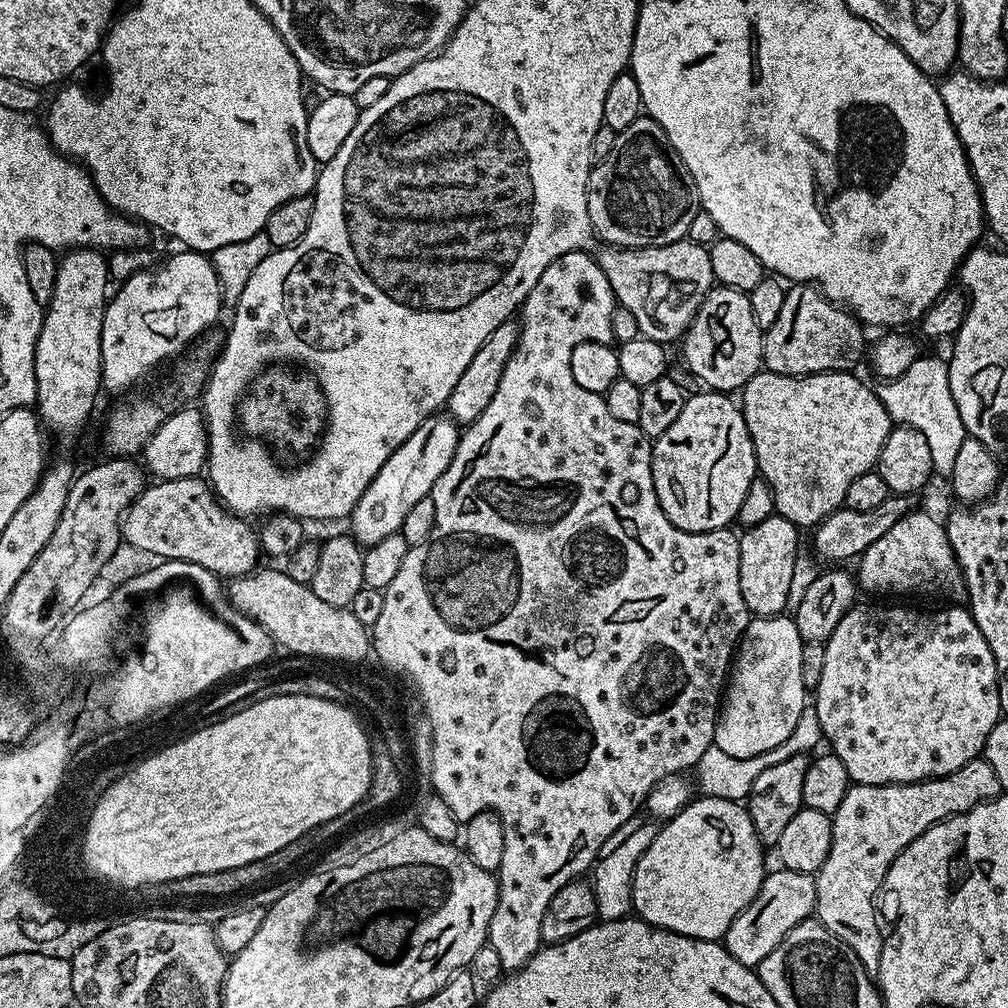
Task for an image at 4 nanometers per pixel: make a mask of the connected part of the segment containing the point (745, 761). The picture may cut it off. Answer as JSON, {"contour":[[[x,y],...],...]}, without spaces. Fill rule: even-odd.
{"contour":[[[806,704],[802,710],[802,714],[798,718],[798,727],[794,728],[794,733],[786,738],[786,742],[776,746],[773,750],[768,750],[763,754],[758,754],[754,758],[735,758],[730,754],[723,753],[714,744],[707,748],[702,754],[702,758],[696,764],[694,775],[697,789],[706,796],[718,797],[723,800],[735,800],[737,802],[747,799],[750,790],[753,788],[755,779],[763,771],[770,769],[771,766],[778,766],[786,759],[796,757],[798,755],[811,753],[819,743],[823,741],[821,734],[821,723],[818,721],[818,712],[814,704]]]}

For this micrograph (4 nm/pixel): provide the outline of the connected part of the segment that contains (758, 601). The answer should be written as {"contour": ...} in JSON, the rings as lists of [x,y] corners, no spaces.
{"contour":[[[775,514],[766,518],[766,522],[758,522],[758,526],[745,528],[739,533],[738,578],[742,586],[742,598],[753,617],[778,616],[785,611],[795,558],[802,548],[799,534],[797,525]]]}

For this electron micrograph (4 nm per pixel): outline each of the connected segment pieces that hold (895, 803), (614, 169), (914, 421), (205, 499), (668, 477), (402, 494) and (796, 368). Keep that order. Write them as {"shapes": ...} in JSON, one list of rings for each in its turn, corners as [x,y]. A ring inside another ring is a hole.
{"shapes":[[[[983,758],[966,762],[966,766],[945,776],[913,784],[852,784],[838,810],[831,813],[830,854],[814,874],[815,919],[858,954],[868,973],[879,973],[885,933],[878,919],[878,897],[894,858],[930,826],[992,800],[1001,791],[990,762]]],[[[641,114],[634,122],[630,122],[630,126],[626,126],[626,130],[616,134],[610,154],[606,154],[606,158],[593,167],[588,179],[588,209],[592,231],[605,245],[649,248],[685,239],[688,227],[701,207],[694,178],[674,150],[670,138],[666,138],[666,130],[662,130],[662,126],[658,126],[658,122],[647,114]]],[[[921,355],[914,366],[906,370],[906,374],[898,374],[898,378],[885,380],[879,386],[881,388],[877,387],[875,394],[888,417],[897,425],[913,428],[924,435],[926,442],[930,442],[933,473],[937,477],[948,478],[966,433],[962,426],[962,414],[958,414],[958,406],[954,402],[954,394],[950,394],[947,363],[936,356]]],[[[187,476],[149,483],[120,517],[120,534],[127,547],[160,556],[161,561],[185,560],[215,572],[217,577],[235,578],[253,571],[262,560],[257,529],[248,524],[216,499],[207,479]]],[[[699,390],[687,397],[682,406],[682,414],[670,425],[666,434],[655,437],[652,446],[652,477],[654,490],[666,518],[674,527],[683,532],[710,534],[715,528],[728,528],[735,521],[738,506],[750,490],[750,482],[757,479],[756,455],[744,414],[739,403],[732,401],[731,395]]],[[[433,414],[425,418],[422,426],[418,426],[418,430],[414,430],[414,434],[410,434],[410,438],[406,438],[406,442],[402,442],[402,446],[398,446],[398,450],[386,458],[386,462],[382,462],[382,470],[374,474],[350,517],[350,535],[357,544],[367,546],[380,542],[382,538],[390,538],[390,534],[400,530],[402,522],[406,522],[406,514],[410,514],[410,509],[420,499],[430,495],[446,466],[450,466],[460,434],[461,429],[451,416]]],[[[797,283],[786,291],[786,302],[782,302],[782,311],[774,326],[770,326],[764,334],[763,367],[769,372],[786,374],[787,376],[813,376],[816,372],[852,372],[859,362],[860,355],[865,355],[864,332],[859,320],[847,308],[833,304],[824,297],[819,288],[811,284]]]]}

